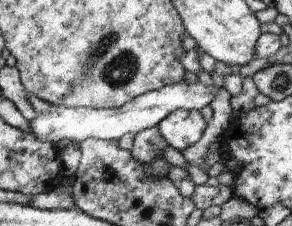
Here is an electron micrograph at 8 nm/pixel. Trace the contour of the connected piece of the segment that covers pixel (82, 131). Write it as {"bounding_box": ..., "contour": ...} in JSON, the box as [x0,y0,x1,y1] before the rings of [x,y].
{"bounding_box":[30,80,218,143],"contour":[[[183,80],[162,86],[154,91],[136,96],[129,102],[117,108],[69,108],[56,112],[38,114],[30,120],[31,134],[40,141],[56,143],[60,140],[73,140],[80,143],[86,138],[96,139],[118,139],[121,135],[135,135],[143,129],[155,127],[160,120],[163,120],[170,112],[181,109],[182,111],[199,111],[203,106],[207,106],[213,98],[218,88],[215,85],[208,85],[197,80],[195,82],[185,82]]]}

